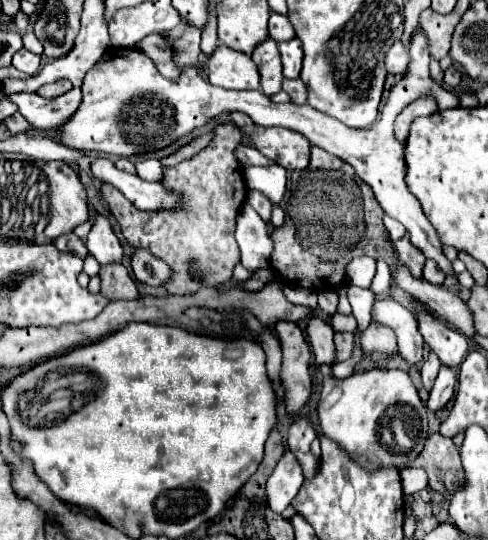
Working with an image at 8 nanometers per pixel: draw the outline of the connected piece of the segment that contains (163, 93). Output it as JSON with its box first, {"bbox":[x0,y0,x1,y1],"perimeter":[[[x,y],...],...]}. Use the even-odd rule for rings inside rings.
{"bbox":[25,26,459,274],"perimeter":[[[417,26],[417,30],[411,36],[409,42],[409,54],[411,64],[405,74],[405,78],[391,88],[387,104],[383,108],[381,120],[375,122],[369,128],[347,128],[339,120],[321,114],[313,110],[309,104],[297,106],[293,102],[289,104],[273,104],[263,92],[235,92],[235,90],[223,90],[197,72],[195,66],[183,68],[177,80],[169,80],[159,74],[153,60],[139,52],[137,48],[109,48],[103,58],[91,68],[83,82],[83,100],[79,110],[65,122],[65,126],[43,132],[29,126],[25,130],[25,136],[29,138],[49,138],[57,144],[63,144],[67,148],[77,148],[85,152],[105,152],[119,158],[133,158],[143,156],[147,152],[163,150],[163,146],[173,144],[177,138],[193,132],[195,128],[205,126],[209,120],[229,114],[229,112],[243,112],[247,114],[255,124],[259,126],[281,126],[295,130],[303,134],[311,144],[335,154],[337,158],[351,164],[357,172],[357,176],[367,182],[377,202],[381,204],[383,212],[391,218],[399,220],[413,246],[425,254],[425,258],[431,258],[437,262],[437,266],[445,274],[455,274],[451,262],[443,256],[439,236],[431,222],[425,218],[419,200],[407,190],[405,184],[405,156],[403,156],[403,142],[395,140],[393,134],[393,122],[395,116],[413,100],[419,96],[433,96],[439,104],[439,110],[445,108],[457,108],[459,96],[453,92],[447,92],[445,88],[437,86],[429,76],[429,50],[427,50],[427,36]]]}

